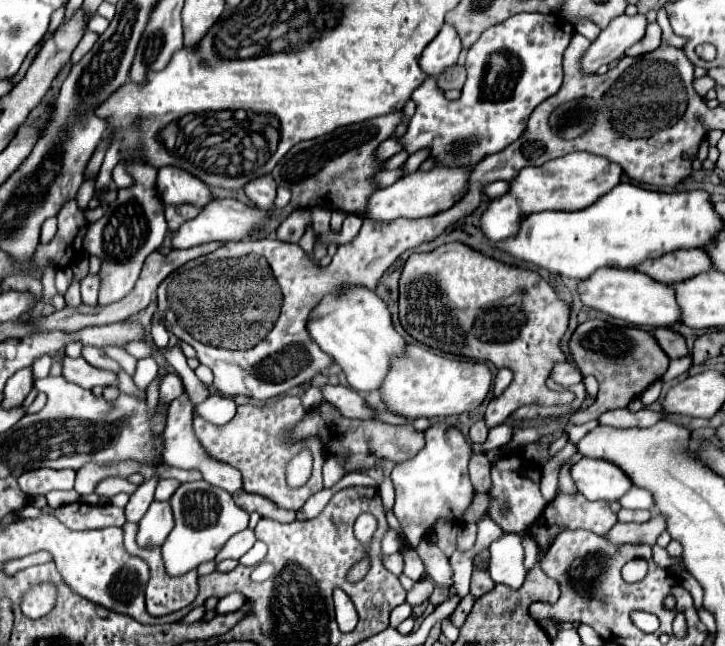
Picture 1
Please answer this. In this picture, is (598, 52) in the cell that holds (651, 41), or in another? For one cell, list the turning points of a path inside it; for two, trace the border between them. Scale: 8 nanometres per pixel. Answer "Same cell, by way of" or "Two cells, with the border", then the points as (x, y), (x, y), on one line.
Two cells, with the border (626, 54), (629, 47), (632, 47), (644, 37), (646, 26), (649, 24)

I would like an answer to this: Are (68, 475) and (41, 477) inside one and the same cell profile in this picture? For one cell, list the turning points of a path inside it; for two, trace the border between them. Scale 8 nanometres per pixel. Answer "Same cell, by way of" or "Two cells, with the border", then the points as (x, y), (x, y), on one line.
Same cell, by way of (43, 475)

